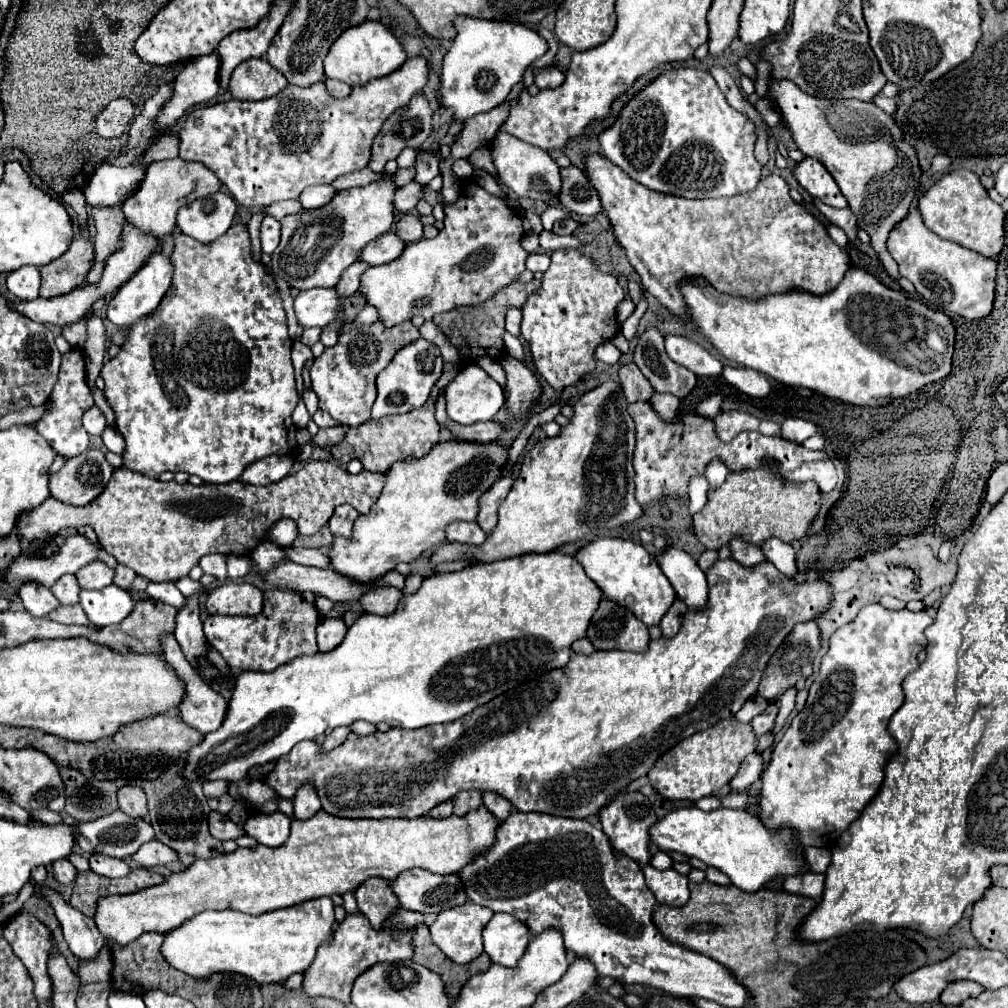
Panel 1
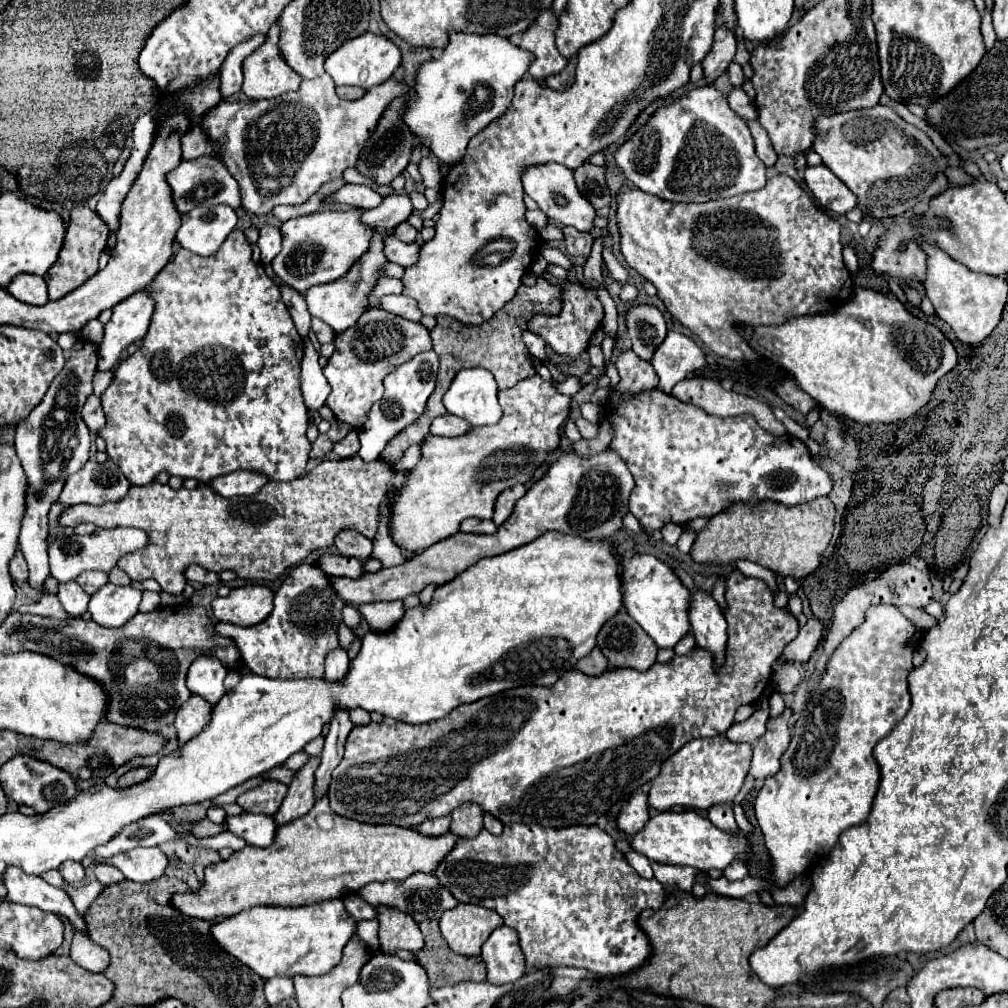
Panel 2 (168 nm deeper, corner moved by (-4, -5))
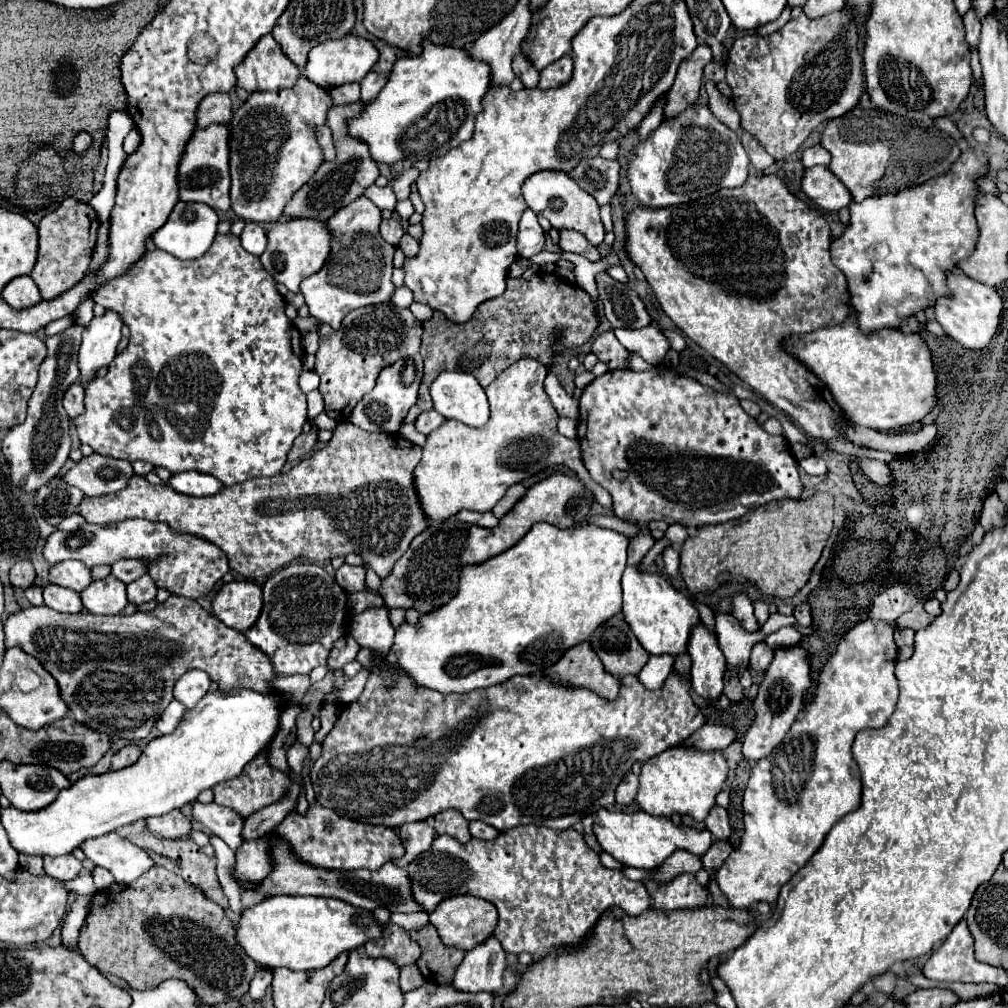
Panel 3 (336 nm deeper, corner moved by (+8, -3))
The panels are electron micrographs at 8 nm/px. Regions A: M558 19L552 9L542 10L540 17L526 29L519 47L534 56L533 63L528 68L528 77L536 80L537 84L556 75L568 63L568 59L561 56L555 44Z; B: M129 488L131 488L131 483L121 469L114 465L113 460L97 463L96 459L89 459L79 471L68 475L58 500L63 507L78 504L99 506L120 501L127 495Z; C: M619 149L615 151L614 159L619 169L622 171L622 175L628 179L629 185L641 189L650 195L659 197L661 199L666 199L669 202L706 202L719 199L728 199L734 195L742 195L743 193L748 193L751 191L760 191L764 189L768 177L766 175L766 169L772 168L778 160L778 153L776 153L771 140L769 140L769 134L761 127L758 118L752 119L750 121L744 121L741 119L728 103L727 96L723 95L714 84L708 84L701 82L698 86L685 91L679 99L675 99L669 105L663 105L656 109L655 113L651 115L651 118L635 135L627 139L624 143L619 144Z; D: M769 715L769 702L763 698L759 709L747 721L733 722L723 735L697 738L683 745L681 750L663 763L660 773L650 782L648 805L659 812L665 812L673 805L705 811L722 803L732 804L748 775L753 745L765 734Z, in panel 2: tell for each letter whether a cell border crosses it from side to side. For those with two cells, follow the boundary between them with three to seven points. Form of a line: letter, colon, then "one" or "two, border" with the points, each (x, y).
A: one
B: one
C: two, border (746, 122), (753, 140), (755, 154), (766, 168)
D: two, border (724, 733), (726, 738), (733, 741), (748, 742), (752, 746)

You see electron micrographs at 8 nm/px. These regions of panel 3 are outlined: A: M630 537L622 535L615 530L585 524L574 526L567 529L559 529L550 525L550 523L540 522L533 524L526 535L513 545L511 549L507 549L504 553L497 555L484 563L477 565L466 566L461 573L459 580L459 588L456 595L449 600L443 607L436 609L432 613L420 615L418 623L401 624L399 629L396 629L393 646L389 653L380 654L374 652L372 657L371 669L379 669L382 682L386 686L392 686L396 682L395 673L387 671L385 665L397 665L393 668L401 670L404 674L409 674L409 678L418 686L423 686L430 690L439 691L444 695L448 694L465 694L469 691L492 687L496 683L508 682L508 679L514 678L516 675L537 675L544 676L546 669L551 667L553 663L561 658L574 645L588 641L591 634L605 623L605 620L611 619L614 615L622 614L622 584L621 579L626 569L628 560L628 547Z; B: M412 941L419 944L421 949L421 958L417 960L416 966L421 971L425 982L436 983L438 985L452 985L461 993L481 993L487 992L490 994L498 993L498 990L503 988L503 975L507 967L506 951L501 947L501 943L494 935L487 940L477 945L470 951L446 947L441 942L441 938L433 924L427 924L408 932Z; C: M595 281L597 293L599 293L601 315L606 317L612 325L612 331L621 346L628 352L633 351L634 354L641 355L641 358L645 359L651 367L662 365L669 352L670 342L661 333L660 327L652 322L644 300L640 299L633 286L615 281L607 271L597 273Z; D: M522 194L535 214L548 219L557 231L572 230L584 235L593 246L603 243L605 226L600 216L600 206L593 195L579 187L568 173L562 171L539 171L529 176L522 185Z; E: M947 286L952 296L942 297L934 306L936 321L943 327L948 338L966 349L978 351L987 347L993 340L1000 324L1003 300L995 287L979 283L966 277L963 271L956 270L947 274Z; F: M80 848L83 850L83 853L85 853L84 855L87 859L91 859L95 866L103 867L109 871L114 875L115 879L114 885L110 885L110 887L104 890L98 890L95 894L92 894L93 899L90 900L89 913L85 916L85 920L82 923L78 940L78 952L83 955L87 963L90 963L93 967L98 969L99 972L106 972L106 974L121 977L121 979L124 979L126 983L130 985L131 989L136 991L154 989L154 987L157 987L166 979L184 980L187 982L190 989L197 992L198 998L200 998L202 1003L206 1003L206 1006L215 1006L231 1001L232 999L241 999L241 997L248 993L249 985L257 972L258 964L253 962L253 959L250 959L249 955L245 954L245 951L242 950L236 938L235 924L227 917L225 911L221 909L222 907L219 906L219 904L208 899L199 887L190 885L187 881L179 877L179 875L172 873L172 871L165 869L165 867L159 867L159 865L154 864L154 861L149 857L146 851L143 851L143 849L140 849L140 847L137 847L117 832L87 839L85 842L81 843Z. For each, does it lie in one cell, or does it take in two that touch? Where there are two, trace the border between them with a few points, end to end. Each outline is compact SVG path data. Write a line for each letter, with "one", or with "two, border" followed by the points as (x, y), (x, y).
A: one
B: two, border (466, 951), (454, 970), (451, 983)
C: two, border (653, 323), (635, 329), (629, 329), (626, 326), (612, 328)
D: one
E: one
F: two, border (154, 864), (132, 882), (115, 882)

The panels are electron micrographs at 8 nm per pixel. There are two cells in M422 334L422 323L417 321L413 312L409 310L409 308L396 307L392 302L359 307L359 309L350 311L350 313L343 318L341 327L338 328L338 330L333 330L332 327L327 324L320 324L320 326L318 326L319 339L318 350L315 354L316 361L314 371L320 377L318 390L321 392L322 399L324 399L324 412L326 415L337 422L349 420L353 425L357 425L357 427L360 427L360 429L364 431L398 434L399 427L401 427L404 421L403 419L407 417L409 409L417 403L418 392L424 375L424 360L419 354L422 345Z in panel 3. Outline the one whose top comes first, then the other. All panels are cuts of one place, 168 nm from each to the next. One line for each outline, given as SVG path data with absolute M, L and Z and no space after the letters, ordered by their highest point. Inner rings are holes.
M392 302L359 307L359 309L350 311L343 318L338 330L333 330L327 324L320 324L318 326L319 339L314 371L320 377L318 390L321 392L322 399L324 399L326 415L337 422L348 420L355 405L361 401L364 395L375 388L376 379L384 367L393 365L400 359L411 358L420 352L422 334L422 323L417 321L413 312L409 308L396 307Z
M419 353L384 367L376 379L375 388L355 405L348 420L364 431L398 434L409 409L417 403L423 375L424 360Z

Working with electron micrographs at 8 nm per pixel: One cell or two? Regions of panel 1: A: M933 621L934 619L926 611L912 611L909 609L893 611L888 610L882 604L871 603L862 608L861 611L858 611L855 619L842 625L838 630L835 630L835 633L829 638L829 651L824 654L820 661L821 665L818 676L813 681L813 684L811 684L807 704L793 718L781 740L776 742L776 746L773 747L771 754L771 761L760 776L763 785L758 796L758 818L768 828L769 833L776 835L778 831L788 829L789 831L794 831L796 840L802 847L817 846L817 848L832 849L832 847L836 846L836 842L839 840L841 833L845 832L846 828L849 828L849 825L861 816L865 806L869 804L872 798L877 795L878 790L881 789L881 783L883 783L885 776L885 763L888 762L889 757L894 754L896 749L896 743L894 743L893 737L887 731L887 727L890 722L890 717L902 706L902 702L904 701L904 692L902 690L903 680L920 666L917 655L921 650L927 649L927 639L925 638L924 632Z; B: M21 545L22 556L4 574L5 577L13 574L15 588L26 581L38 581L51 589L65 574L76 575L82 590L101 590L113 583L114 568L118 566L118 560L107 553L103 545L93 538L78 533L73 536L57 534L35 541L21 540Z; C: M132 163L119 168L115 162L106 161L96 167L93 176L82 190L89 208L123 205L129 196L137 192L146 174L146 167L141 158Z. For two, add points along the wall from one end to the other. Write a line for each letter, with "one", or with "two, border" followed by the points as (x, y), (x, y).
A: one
B: two, border (113, 569), (104, 563), (96, 561), (87, 563), (76, 574)
C: one

